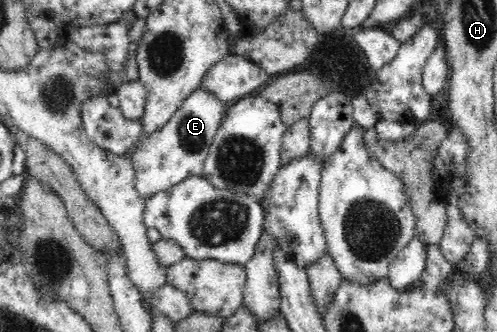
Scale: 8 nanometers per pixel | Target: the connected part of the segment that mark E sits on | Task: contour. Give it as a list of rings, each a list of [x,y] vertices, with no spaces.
[[[196,88],[159,130],[144,136],[135,145],[131,157],[135,169],[135,189],[144,199],[179,185],[184,179],[201,176],[205,159],[220,129],[227,106],[210,90]]]

